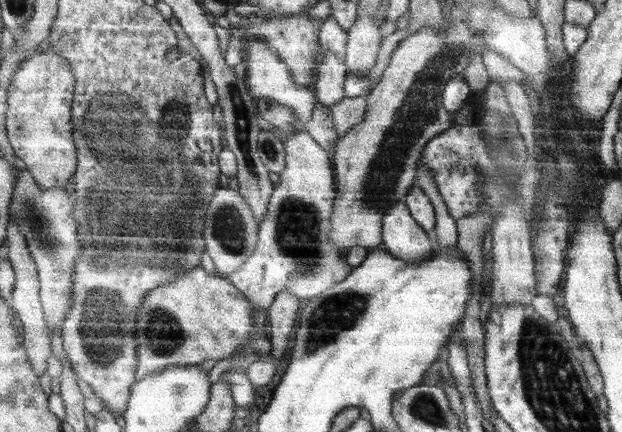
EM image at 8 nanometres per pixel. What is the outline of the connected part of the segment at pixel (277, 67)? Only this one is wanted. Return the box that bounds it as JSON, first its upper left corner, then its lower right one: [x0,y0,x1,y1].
[244,36,319,124]

